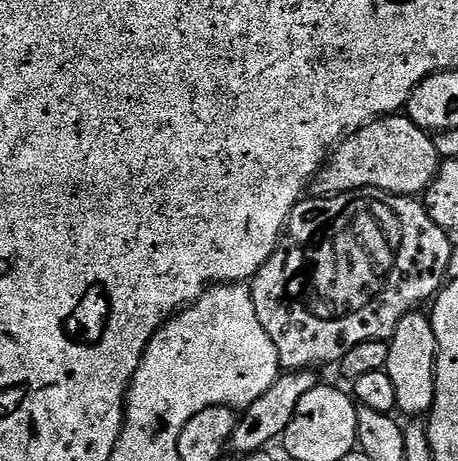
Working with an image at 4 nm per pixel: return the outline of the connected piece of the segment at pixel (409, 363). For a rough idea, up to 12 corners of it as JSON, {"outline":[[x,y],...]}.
{"outline":[[423,311],[406,313],[388,345],[396,407],[431,412],[436,335]]}

